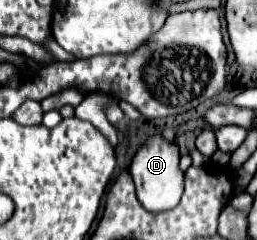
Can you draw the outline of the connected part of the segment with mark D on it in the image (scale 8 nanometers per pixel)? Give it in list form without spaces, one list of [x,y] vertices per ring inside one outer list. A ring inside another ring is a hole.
[[[160,135],[150,137],[134,155],[132,165],[130,165],[130,175],[134,179],[136,185],[136,195],[142,203],[144,209],[148,211],[166,211],[172,209],[180,197],[182,197],[182,189],[184,189],[184,175],[178,169],[178,147],[174,143],[164,141]]]

